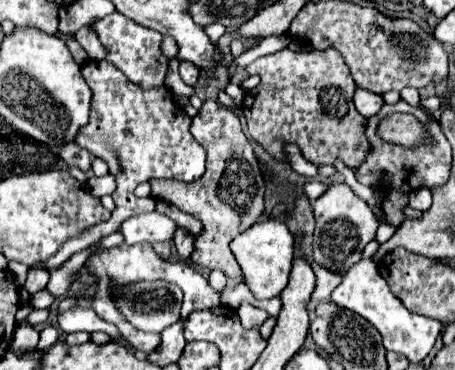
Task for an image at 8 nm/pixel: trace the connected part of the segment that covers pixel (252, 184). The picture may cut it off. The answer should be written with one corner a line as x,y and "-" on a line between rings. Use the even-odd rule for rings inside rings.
206,99
196,117
192,117
190,133
208,153
206,173
194,183
180,181
150,181
152,197
166,199
178,209
198,217
204,223
204,231
194,241
192,263
206,269
220,269
234,279
242,279
240,267
230,251
230,241
250,229
264,213
264,179
250,141
242,133
236,113
214,99
-
222,179
226,181
222,183

